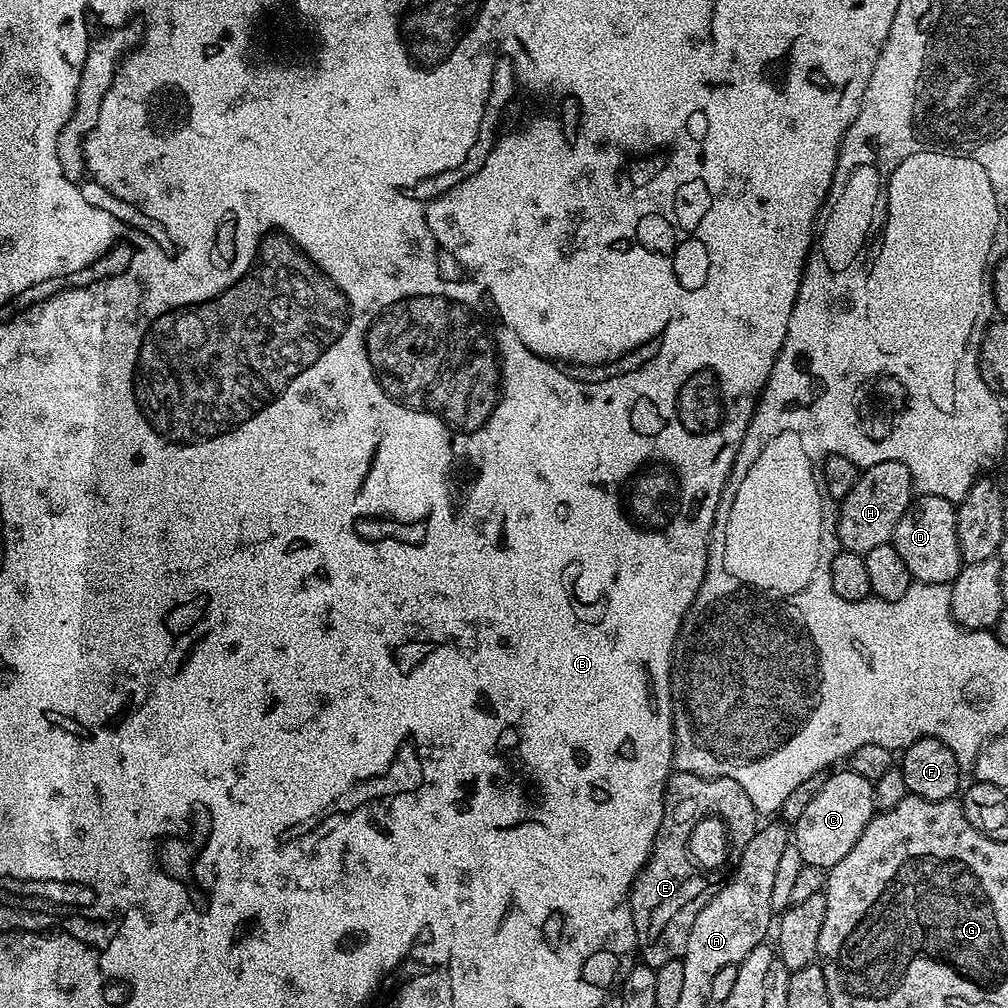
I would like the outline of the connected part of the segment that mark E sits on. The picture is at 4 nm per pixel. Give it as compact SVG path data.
M673 771L664 791L662 826L644 869L632 883L630 897L638 956L643 963L654 969L683 957L686 938L690 938L690 926L694 926L698 910L702 910L702 906L710 902L712 893L718 887L717 881L704 877L707 875L693 863L688 850L692 827L707 821L709 817L724 821L731 851L736 854L746 850L746 842L754 838L758 827L758 813L754 802L750 802L750 794L746 794L746 790L742 790L742 786L734 782L734 778Z

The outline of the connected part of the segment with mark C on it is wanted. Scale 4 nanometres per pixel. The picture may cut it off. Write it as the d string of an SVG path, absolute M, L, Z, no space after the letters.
M847 770L835 772L825 779L822 790L810 798L810 806L802 810L802 818L798 818L794 825L798 854L802 854L805 864L823 870L833 868L846 858L846 854L850 854L850 850L854 850L854 842L862 838L862 830L866 830L877 811L876 800L872 796L873 781Z

